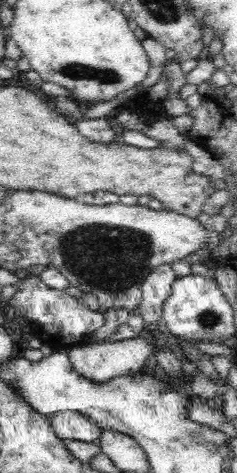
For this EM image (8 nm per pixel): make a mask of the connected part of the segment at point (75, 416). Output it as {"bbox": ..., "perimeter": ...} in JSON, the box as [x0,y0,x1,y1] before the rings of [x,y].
{"bbox":[49,412,103,443],"perimeter":[[[55,412],[49,418],[51,428],[61,440],[77,439],[81,442],[93,443],[103,434],[103,429],[95,425],[93,420],[78,412]]]}

